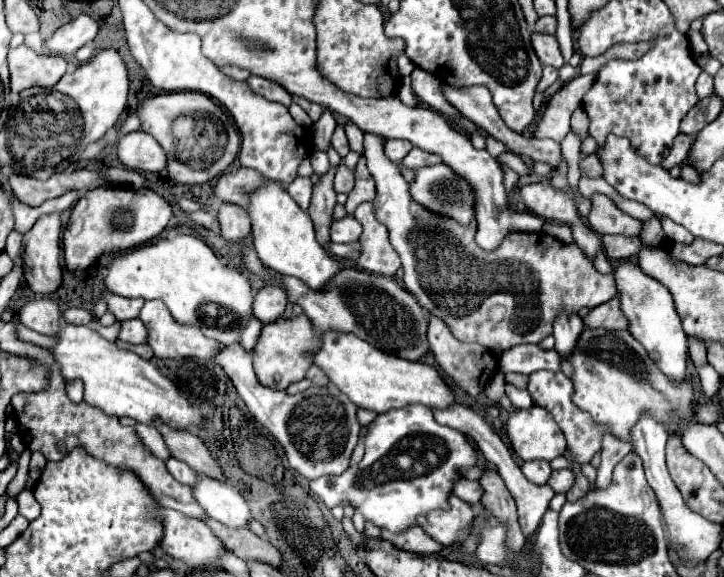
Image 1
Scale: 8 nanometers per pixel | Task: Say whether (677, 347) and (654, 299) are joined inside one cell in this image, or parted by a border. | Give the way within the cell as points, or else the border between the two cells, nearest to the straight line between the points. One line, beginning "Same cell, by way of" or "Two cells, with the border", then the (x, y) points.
Same cell, by way of (656, 323)

